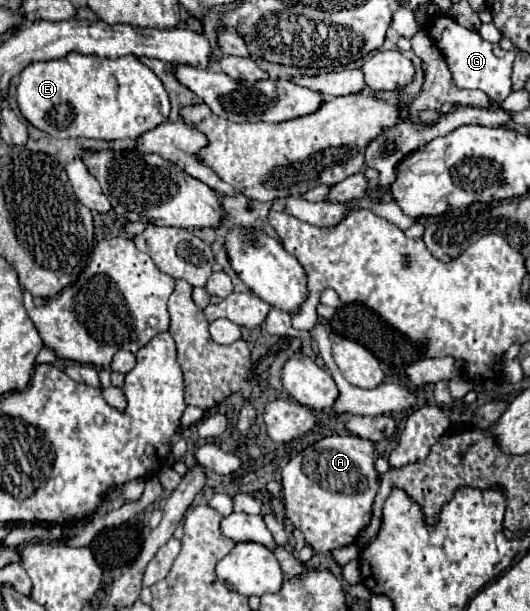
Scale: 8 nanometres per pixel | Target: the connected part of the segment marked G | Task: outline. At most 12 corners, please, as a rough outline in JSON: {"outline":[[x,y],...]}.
{"outline":[[446,16],[428,32],[458,88],[512,92],[514,52]]}

